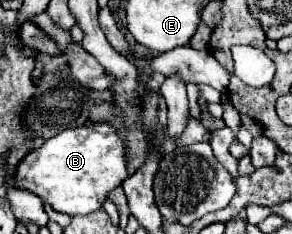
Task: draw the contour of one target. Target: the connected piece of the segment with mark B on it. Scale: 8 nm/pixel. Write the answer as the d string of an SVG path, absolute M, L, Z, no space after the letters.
M92 122L80 128L68 128L40 148L30 152L16 168L16 186L24 188L44 202L50 202L56 212L68 216L86 216L100 210L108 194L122 186L128 178L126 146L110 122Z

